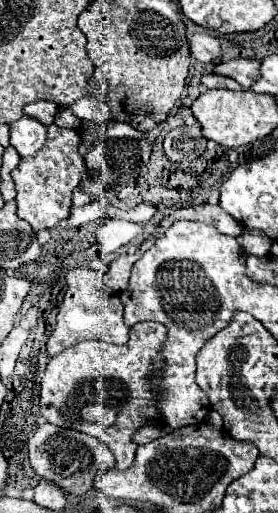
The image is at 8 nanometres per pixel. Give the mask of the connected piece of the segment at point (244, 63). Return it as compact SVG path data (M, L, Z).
M234 58L234 60L214 66L214 74L230 76L236 82L240 82L244 90L250 90L254 78L258 78L258 66L260 62L256 58Z

